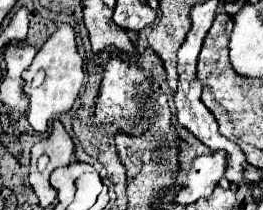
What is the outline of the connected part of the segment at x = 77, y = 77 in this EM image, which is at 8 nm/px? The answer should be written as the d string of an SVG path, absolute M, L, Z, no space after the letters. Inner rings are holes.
M60 25L58 31L44 43L44 47L36 53L34 63L23 72L24 93L28 95L28 111L26 117L36 133L46 133L50 121L54 121L60 113L72 109L80 87L84 83L84 61L76 49L76 35L70 25Z

